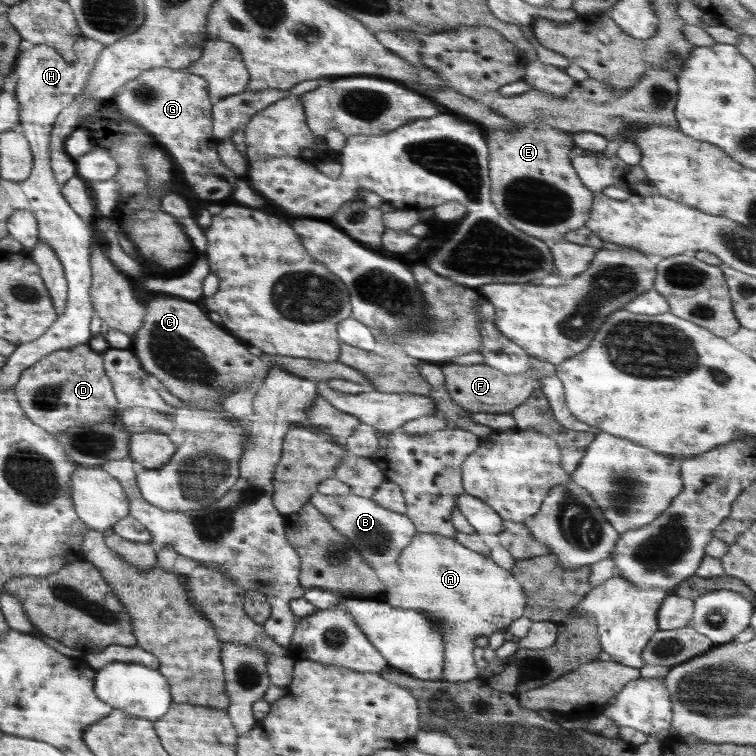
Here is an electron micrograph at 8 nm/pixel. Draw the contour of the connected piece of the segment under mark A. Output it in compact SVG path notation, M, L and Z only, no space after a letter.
M418 532L398 556L398 566L400 566L402 577L400 577L400 581L396 581L396 585L386 588L388 598L383 599L397 609L422 609L436 623L440 623L438 627L442 629L445 645L443 670L446 673L441 680L468 682L479 678L479 670L476 668L472 655L476 648L474 637L506 630L512 622L523 616L524 609L527 608L524 588L514 578L511 570L504 570L504 567L498 566L490 558L490 555L478 554L478 552L462 546L454 538L442 536L442 534Z

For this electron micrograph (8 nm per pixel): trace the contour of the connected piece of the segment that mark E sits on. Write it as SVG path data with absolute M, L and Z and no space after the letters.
M534 121L516 125L516 131L493 130L486 132L486 146L489 150L489 178L492 180L492 202L510 224L531 237L547 243L564 239L570 231L585 226L595 192L586 188L572 166L570 154L574 151L574 141L568 131L561 131L552 125Z

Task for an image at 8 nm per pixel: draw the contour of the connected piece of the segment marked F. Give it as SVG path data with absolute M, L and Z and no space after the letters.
M529 357L529 372L523 374L504 374L484 363L460 365L447 362L441 364L441 372L445 376L444 387L452 400L460 409L472 413L492 415L509 414L518 409L533 393L542 389L541 379L555 375L555 364Z

